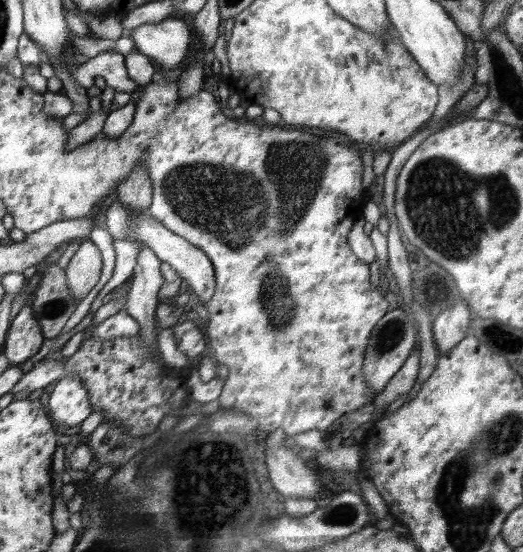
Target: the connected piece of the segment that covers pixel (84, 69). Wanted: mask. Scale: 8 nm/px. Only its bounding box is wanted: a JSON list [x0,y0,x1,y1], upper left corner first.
[72,50,137,94]

